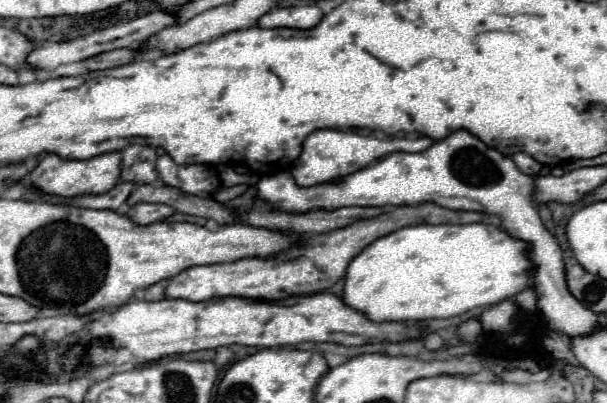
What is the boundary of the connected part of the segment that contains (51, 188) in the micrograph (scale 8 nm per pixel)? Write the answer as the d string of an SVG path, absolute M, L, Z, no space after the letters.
M119 152L101 154L89 160L63 160L55 154L47 154L37 164L37 168L29 174L29 182L39 192L49 194L49 196L61 196L61 198L73 198L73 196L85 196L85 194L105 194L119 180L119 174L121 174L119 162L121 162Z

